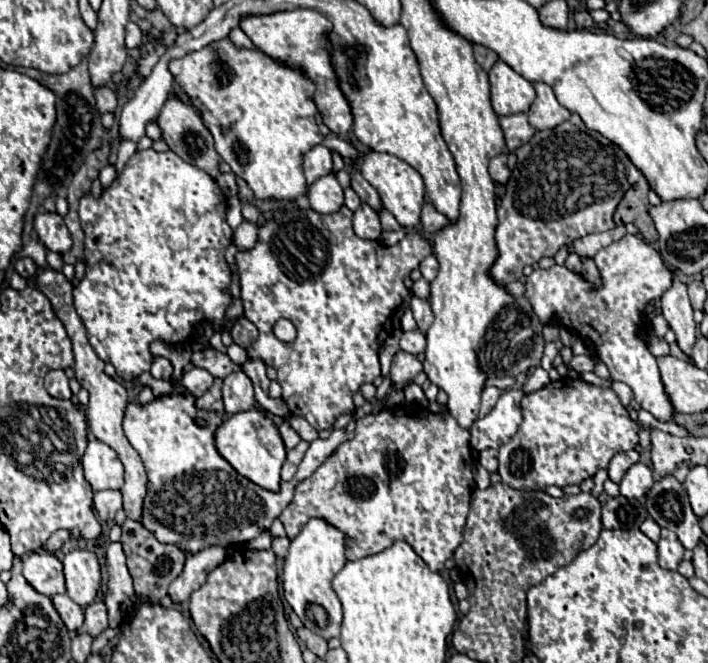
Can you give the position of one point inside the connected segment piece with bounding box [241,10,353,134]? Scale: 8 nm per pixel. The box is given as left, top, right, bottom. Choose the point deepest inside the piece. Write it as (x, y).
(299, 37)

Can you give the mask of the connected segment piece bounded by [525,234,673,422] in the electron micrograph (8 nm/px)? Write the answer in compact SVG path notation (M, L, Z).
M625 234L621 240L601 248L595 254L595 264L601 274L599 288L565 266L553 266L549 270L537 268L527 276L525 296L543 324L555 320L567 330L577 332L589 346L593 346L595 354L609 368L611 378L629 384L643 410L651 412L657 420L671 420L673 406L663 390L655 356L643 340L643 332L647 328L643 312L649 300L661 298L671 286L671 272L665 268L653 246L631 234Z

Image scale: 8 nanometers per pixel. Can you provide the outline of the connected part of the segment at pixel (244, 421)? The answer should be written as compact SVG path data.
M247 410L247 412L237 412L233 416L227 416L219 430L215 432L215 442L219 454L245 478L255 482L257 486L279 492L279 472L285 462L285 446L279 436L277 426L273 420L263 412L263 410Z

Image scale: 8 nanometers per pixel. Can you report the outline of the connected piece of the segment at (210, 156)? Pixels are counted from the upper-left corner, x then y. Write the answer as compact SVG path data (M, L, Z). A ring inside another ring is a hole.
M171 94L169 100L165 102L159 118L157 118L157 124L163 130L163 140L169 144L169 148L177 156L181 156L185 162L189 162L189 164L205 170L211 178L217 178L221 174L219 172L219 154L213 148L213 136L211 136L211 132L207 130L207 126L201 122L201 118L197 116L197 112L189 104L181 102L175 94Z

